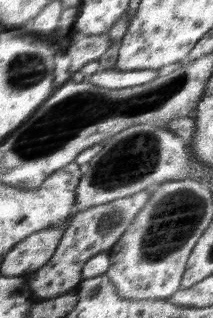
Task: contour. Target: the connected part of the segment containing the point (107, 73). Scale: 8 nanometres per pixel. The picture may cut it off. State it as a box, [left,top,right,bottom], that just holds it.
[89,68,158,88]

